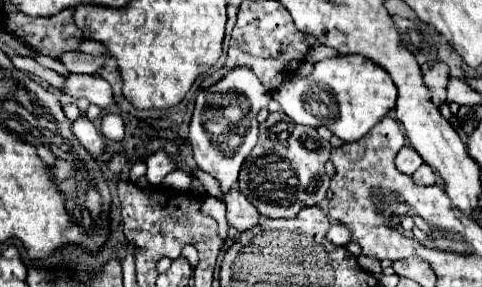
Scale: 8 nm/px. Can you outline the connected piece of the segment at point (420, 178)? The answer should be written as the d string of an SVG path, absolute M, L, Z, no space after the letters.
M423 163L411 177L413 177L413 181L415 181L417 185L433 185L435 179L437 179L435 173L433 173L433 169L431 169L427 163Z

